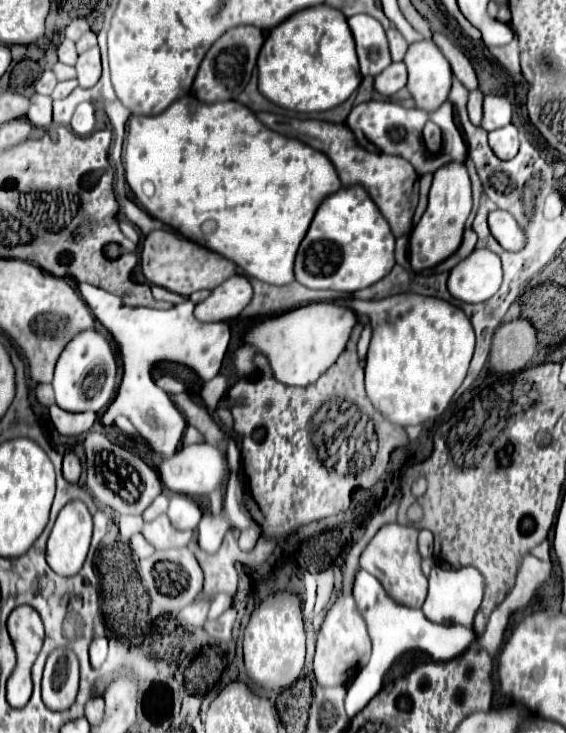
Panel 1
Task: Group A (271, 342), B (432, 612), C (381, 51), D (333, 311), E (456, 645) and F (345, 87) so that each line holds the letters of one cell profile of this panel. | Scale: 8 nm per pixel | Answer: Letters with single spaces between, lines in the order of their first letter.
A D
B
C
E
F

